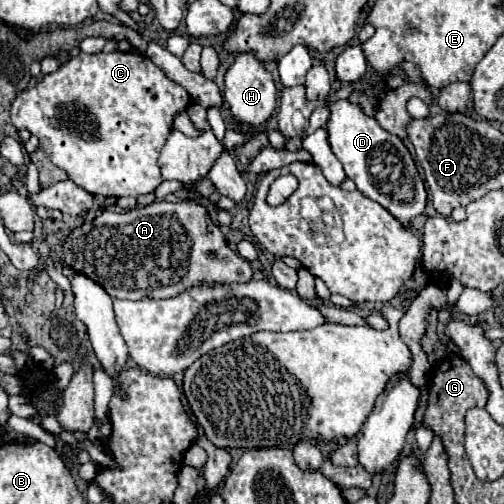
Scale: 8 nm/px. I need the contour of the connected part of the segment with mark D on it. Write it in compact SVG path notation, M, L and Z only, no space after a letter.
M348 98L336 100L328 104L328 108L330 116L324 128L328 132L330 148L342 162L346 176L356 182L356 188L364 196L382 204L402 224L410 224L410 220L420 216L426 208L426 190L404 142L380 128L380 124L368 116L360 104L350 102Z

